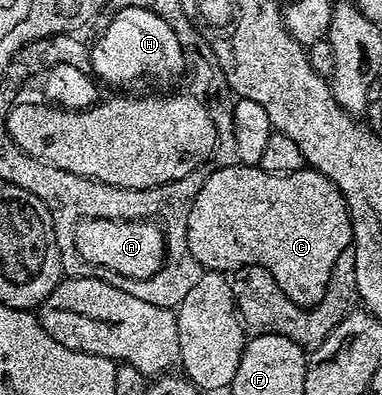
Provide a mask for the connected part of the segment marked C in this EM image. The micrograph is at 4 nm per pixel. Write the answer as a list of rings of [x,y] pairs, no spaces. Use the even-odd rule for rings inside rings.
[[[228,164],[212,169],[205,180],[193,208],[189,212],[189,252],[207,272],[242,271],[260,266],[277,280],[281,292],[298,306],[312,307],[325,296],[333,264],[337,256],[352,245],[351,214],[347,202],[333,183],[321,172],[310,168],[295,170],[291,174],[271,174],[259,166]]]

